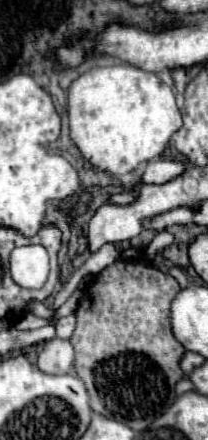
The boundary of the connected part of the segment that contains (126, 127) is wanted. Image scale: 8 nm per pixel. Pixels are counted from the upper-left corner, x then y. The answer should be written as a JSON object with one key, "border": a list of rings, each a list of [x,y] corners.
{"border":[[[128,64],[98,66],[90,68],[78,76],[68,88],[68,118],[70,118],[70,136],[96,168],[106,170],[114,176],[128,174],[136,170],[142,162],[158,158],[168,146],[172,134],[182,126],[182,114],[176,106],[174,90],[164,84],[156,74],[148,74],[140,68]]]}

